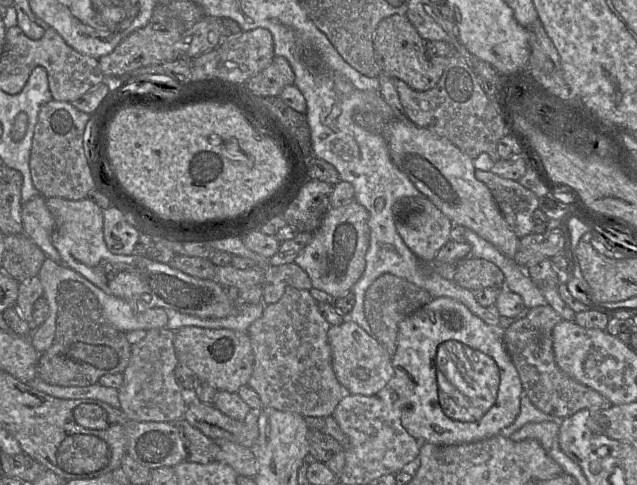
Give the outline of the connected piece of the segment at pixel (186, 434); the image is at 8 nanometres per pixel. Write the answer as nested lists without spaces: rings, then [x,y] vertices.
[[[179,419],[171,423],[179,429],[183,439],[186,448],[185,461],[206,464],[215,460],[217,445],[214,440],[191,426],[185,419]]]

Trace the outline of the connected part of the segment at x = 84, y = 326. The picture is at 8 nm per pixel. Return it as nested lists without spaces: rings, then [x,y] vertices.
[[[46,257],[37,275],[42,276],[45,299],[50,317],[56,322],[55,336],[48,350],[39,355],[37,376],[50,385],[62,387],[85,387],[96,384],[101,376],[123,373],[131,357],[131,344],[123,331],[116,329],[104,316],[98,299],[118,309],[131,309],[125,300],[109,295],[91,283],[81,274],[63,263],[56,263]]]

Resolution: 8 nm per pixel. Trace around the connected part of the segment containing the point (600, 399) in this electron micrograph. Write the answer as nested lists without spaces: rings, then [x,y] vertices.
[[[548,304],[529,309],[527,315],[502,331],[504,347],[514,364],[525,394],[532,404],[555,420],[564,419],[582,409],[609,409],[612,403],[596,390],[581,384],[557,365],[552,330],[562,317]]]

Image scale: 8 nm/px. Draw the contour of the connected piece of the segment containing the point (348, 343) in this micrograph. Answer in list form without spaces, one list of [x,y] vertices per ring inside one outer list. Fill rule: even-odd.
[[[348,318],[328,331],[332,368],[337,381],[349,394],[372,396],[386,387],[393,376],[391,357],[381,344]]]

